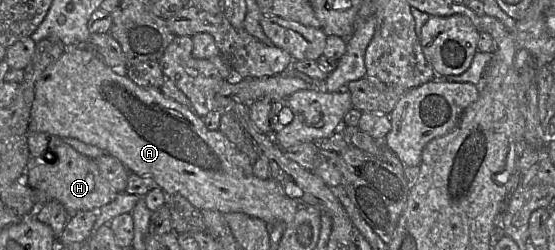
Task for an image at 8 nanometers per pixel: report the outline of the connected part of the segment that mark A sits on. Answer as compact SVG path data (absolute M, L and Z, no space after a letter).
M88 41L87 45L68 47L66 51L54 63L49 65L35 84L35 95L31 107L31 116L28 125L29 132L44 132L60 138L75 138L85 144L102 149L107 155L119 159L132 173L142 177L152 178L167 195L181 195L186 198L198 210L216 210L220 213L241 212L249 216L260 218L266 223L289 224L301 206L296 199L288 197L282 185L274 178L260 179L253 172L253 163L249 157L241 152L220 130L208 130L203 118L193 110L181 105L173 99L167 98L158 88L141 87L134 83L124 71L114 70L98 56L93 45Z

